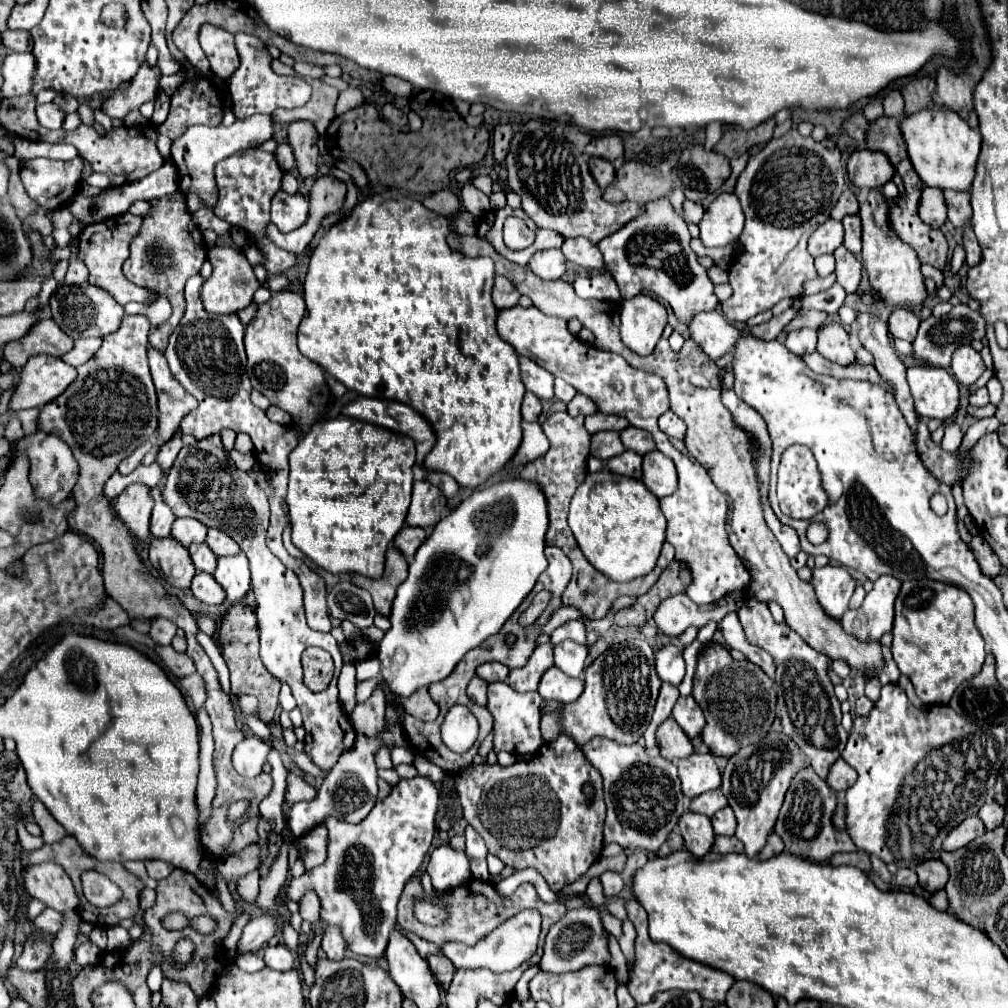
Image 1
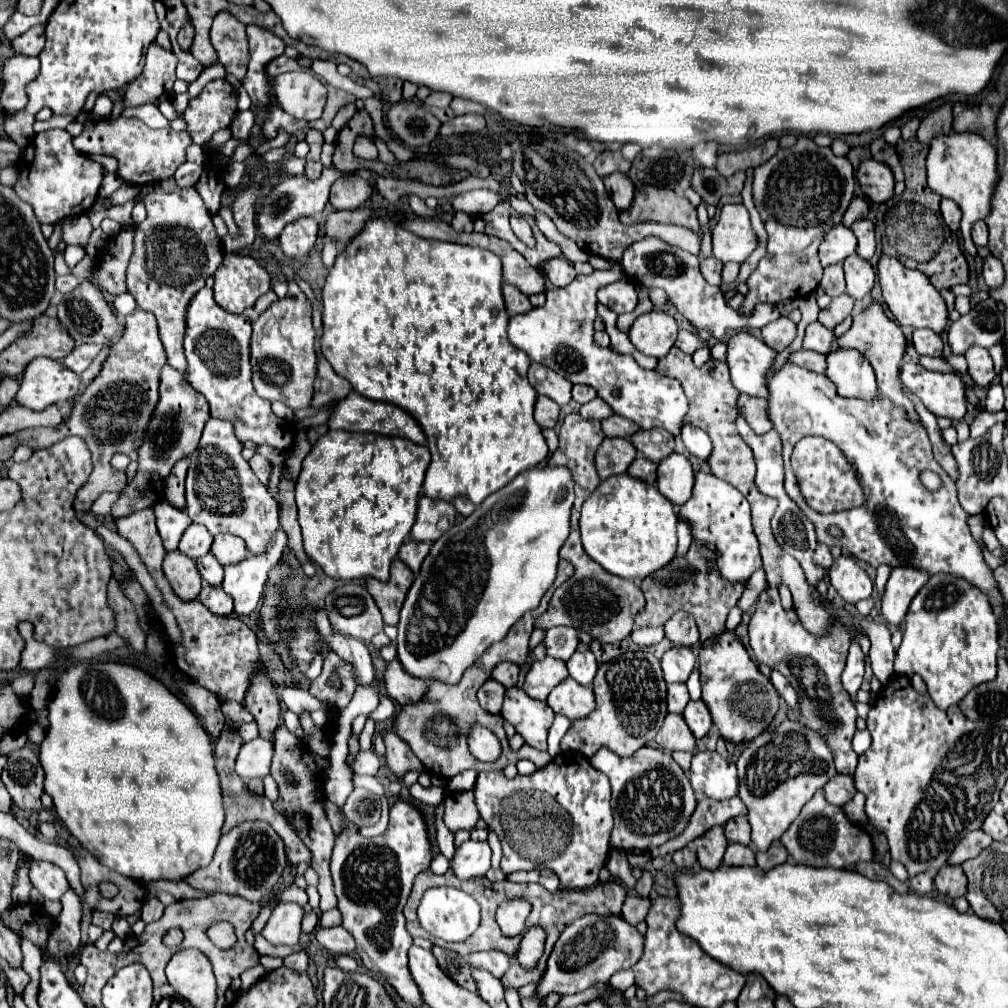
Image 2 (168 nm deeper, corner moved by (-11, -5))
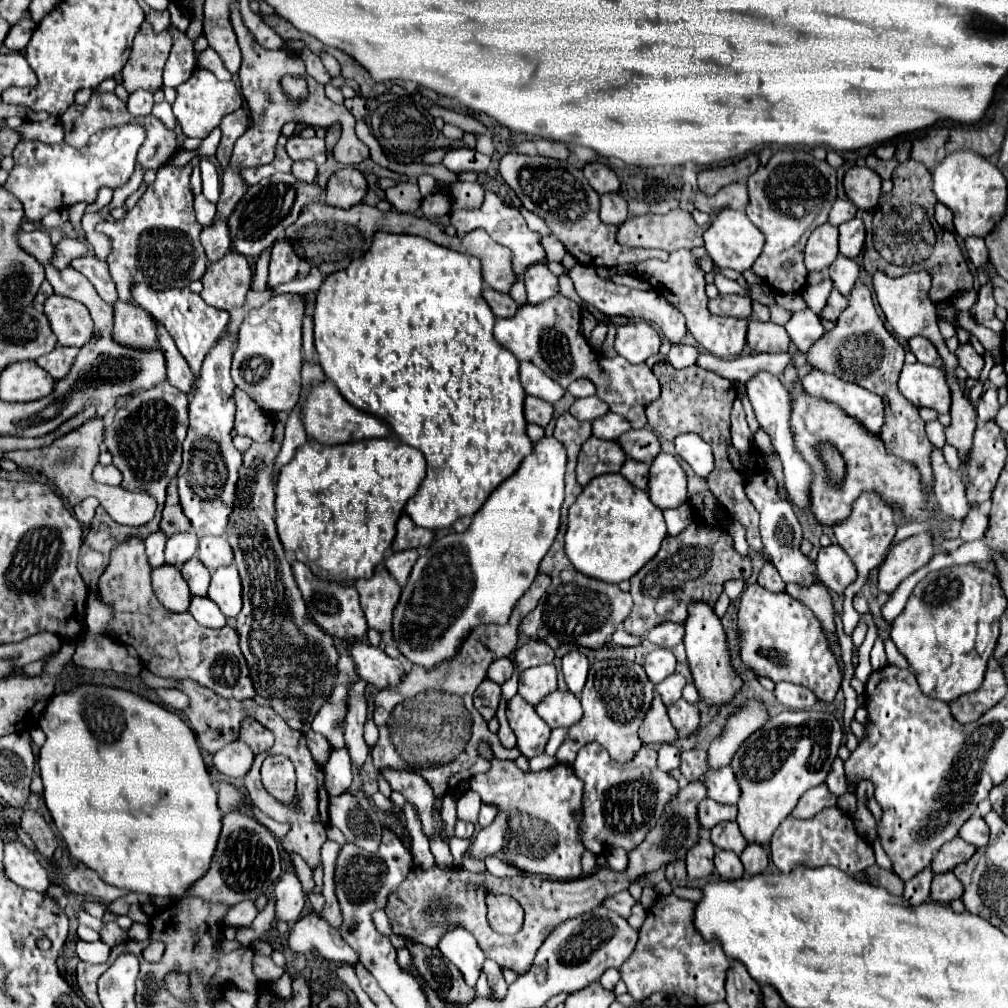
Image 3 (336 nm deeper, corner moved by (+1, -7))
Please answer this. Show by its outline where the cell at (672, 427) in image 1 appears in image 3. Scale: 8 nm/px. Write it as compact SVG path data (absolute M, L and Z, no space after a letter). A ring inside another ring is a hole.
M682 434L682 436L676 436L674 446L676 446L676 454L682 460L686 460L700 478L706 478L714 470L712 448L702 438L694 434Z

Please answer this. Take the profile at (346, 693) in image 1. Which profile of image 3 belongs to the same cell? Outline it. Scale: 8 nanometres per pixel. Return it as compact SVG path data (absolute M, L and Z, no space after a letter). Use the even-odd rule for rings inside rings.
M346 748L332 750L328 764L324 766L326 776L326 790L330 796L336 796L338 792L346 792L352 784L352 764L350 754Z

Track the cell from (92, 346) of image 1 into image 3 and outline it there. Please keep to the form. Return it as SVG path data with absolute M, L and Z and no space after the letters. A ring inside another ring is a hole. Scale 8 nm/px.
M56 346L54 352L40 356L36 362L50 374L54 376L54 380L66 378L70 374L70 368L78 356L80 348L64 348L64 346Z

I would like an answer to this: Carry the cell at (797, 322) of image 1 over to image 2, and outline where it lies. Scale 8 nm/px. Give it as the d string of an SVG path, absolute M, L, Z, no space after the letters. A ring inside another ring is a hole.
M840 294L840 296L832 298L832 302L826 310L820 312L818 320L822 324L826 324L830 330L834 330L846 316L852 314L852 308L854 308L854 298L850 298L848 294Z

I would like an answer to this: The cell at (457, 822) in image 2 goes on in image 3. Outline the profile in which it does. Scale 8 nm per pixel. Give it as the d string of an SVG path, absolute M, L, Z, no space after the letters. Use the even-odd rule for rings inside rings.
M472 790L464 792L458 802L456 802L456 818L458 820L464 820L464 822L472 822L476 824L476 818L478 818L478 810L480 810L480 796Z

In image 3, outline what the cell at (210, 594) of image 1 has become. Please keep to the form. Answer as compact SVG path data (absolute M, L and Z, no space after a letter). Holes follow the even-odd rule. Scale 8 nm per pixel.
M192 596L192 604L188 610L206 628L222 628L226 624L226 618L222 616L220 608L210 598Z

